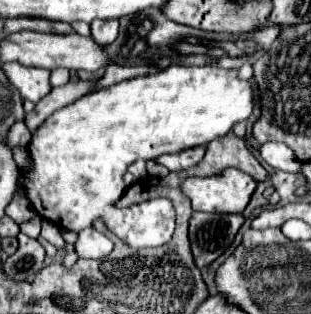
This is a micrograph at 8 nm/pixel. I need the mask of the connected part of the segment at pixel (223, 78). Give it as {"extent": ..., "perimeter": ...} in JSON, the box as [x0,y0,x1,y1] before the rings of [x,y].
{"extent":[19,64,253,250],"perimeter":[[[175,64],[175,66],[169,66],[165,70],[159,70],[157,74],[147,74],[147,76],[137,76],[137,78],[131,78],[131,80],[125,80],[125,82],[119,82],[115,86],[109,86],[107,90],[99,90],[99,92],[93,92],[85,98],[79,98],[75,100],[73,104],[67,104],[63,106],[59,112],[51,114],[51,118],[47,118],[47,124],[43,124],[31,138],[31,144],[29,144],[29,154],[31,154],[31,160],[33,160],[33,168],[27,172],[27,174],[21,174],[19,176],[19,190],[23,190],[27,194],[27,198],[31,200],[35,212],[41,216],[41,218],[47,218],[51,220],[53,224],[61,226],[63,230],[73,230],[73,232],[81,232],[83,228],[91,226],[93,220],[103,220],[107,230],[113,232],[117,238],[121,238],[129,248],[135,248],[135,250],[141,250],[141,248],[153,248],[153,246],[163,246],[171,240],[173,236],[173,230],[175,230],[175,210],[173,210],[173,204],[171,200],[167,198],[159,198],[155,202],[143,202],[143,204],[135,204],[135,206],[129,206],[129,208],[117,208],[115,202],[119,200],[119,196],[123,194],[123,174],[127,170],[129,164],[133,164],[135,160],[143,158],[143,160],[151,160],[151,158],[157,158],[161,154],[169,154],[169,152],[179,152],[179,150],[185,150],[185,148],[195,148],[195,146],[207,146],[211,140],[215,138],[221,138],[225,136],[227,132],[233,130],[233,126],[237,122],[243,122],[251,116],[253,112],[253,90],[251,90],[251,82],[249,80],[241,80],[237,76],[237,70],[225,70],[225,68],[219,68],[219,66],[181,66],[181,64]]]}

